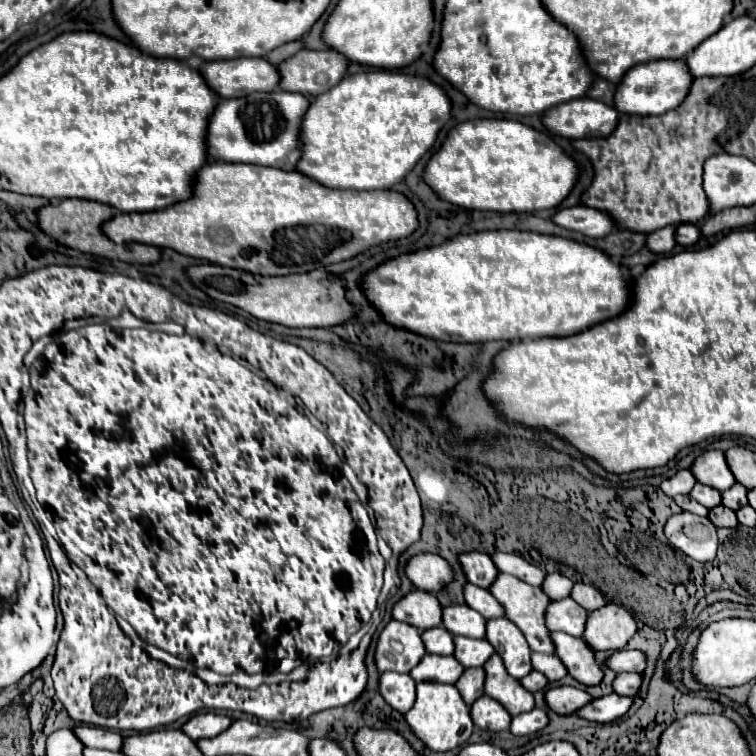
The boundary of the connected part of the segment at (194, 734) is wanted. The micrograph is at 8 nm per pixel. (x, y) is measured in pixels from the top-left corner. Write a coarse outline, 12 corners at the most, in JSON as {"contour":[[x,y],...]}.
{"contour":[[208,712],[182,726],[192,740],[214,738],[230,724],[228,716]]}

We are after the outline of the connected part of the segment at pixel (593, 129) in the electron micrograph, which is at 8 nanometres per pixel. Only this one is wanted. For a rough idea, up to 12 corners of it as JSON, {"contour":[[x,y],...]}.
{"contour":[[578,98],[546,110],[542,122],[564,138],[600,138],[618,112]]}

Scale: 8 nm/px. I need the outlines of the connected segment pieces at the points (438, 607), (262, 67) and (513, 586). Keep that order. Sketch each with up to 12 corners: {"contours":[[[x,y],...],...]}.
{"contours":[[[412,590],[392,610],[394,620],[420,630],[442,624],[436,594]],[[266,58],[214,60],[200,66],[220,98],[278,88]],[[498,574],[490,592],[534,652],[554,654],[546,630],[550,598]]]}

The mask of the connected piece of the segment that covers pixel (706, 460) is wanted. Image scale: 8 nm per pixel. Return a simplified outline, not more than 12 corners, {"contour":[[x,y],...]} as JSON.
{"contour":[[722,450],[692,464],[698,482],[722,492],[736,484]]}

